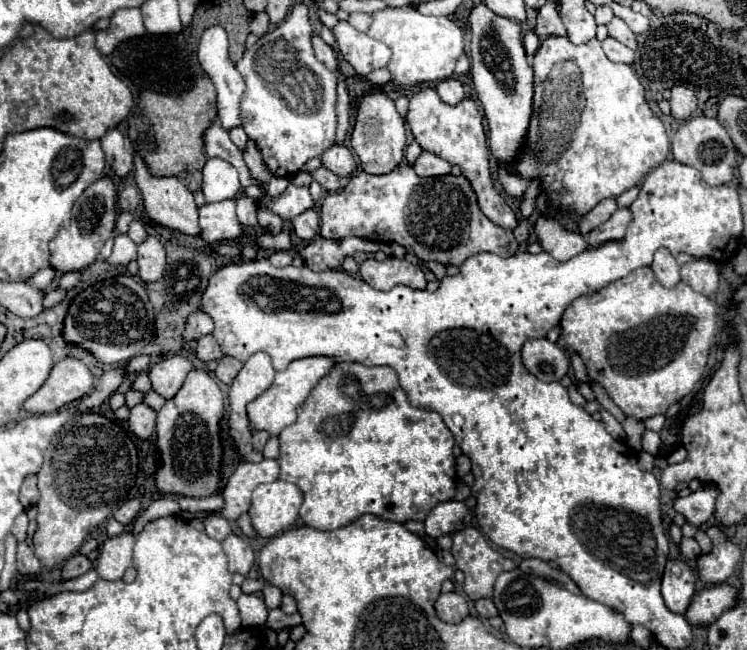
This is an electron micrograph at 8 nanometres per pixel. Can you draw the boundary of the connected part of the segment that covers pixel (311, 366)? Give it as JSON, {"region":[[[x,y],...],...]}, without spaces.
{"region":[[[304,357],[298,361],[292,361],[284,371],[276,373],[276,381],[264,391],[258,399],[248,403],[248,417],[256,429],[266,429],[270,435],[280,435],[280,431],[296,421],[296,411],[304,405],[306,397],[318,385],[318,381],[330,373],[330,369],[336,365],[334,357]]]}

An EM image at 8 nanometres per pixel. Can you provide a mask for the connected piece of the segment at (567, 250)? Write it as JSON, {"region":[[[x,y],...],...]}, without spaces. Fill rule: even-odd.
{"region":[[[550,217],[538,219],[536,235],[538,235],[544,251],[550,253],[558,261],[568,261],[588,249],[588,243],[580,233],[564,229],[560,223],[556,223]]]}

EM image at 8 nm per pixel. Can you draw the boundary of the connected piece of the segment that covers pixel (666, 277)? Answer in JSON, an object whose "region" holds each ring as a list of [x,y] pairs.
{"region":[[[660,247],[654,253],[654,261],[652,261],[650,269],[654,271],[656,279],[664,287],[674,287],[680,281],[680,265],[676,263],[676,259],[672,257],[672,253],[666,247]]]}

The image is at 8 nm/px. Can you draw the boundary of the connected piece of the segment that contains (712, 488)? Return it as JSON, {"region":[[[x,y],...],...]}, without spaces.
{"region":[[[704,483],[698,491],[686,495],[686,497],[676,497],[674,509],[678,513],[682,513],[688,523],[700,527],[714,515],[714,505],[716,505],[718,493],[720,491],[716,485]]]}

